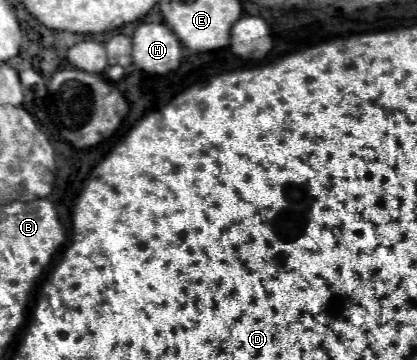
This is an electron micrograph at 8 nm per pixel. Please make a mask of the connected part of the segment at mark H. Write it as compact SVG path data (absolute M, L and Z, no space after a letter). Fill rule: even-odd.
M144 22L132 36L132 62L148 74L168 74L180 66L180 42L176 34L154 22Z

